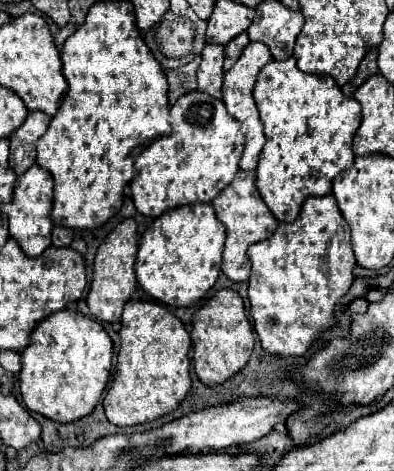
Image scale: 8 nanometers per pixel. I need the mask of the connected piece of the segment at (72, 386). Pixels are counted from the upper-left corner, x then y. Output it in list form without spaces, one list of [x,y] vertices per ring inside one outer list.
[[[63,309],[35,327],[29,347],[21,353],[21,365],[19,385],[25,407],[55,423],[71,423],[89,415],[105,391],[113,365],[113,341],[97,321]]]

